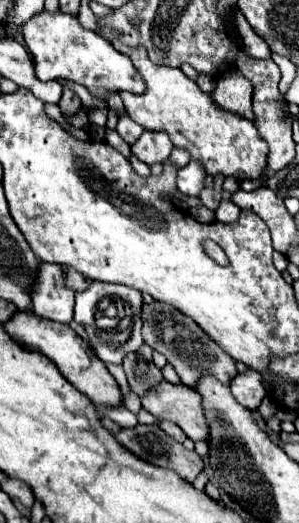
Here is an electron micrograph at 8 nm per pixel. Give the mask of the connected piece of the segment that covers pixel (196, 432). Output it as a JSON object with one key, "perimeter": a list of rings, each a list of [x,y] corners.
{"perimeter":[[[161,381],[141,397],[141,405],[159,421],[177,423],[193,441],[207,439],[209,435],[201,409],[201,395],[191,387]]]}

